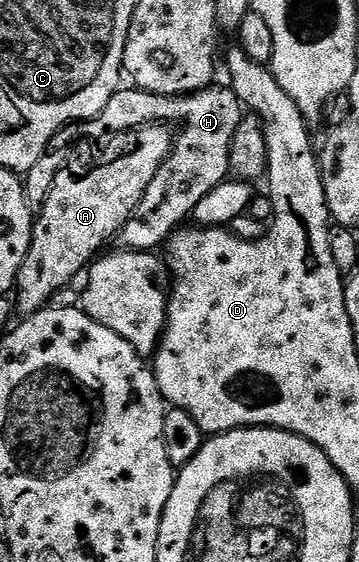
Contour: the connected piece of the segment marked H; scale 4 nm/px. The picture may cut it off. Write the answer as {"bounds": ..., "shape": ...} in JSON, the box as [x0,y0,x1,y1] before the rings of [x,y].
{"bounds":[23,83,246,250],"shape":[[[216,83],[209,88],[201,89],[199,93],[189,93],[183,97],[160,97],[156,93],[135,87],[117,89],[110,99],[110,103],[106,103],[106,107],[97,117],[92,117],[89,121],[78,121],[65,125],[56,134],[51,146],[42,155],[42,159],[38,159],[38,163],[34,163],[34,167],[30,167],[30,171],[23,174],[24,194],[29,205],[39,207],[44,204],[44,201],[50,195],[50,187],[54,187],[54,179],[58,175],[58,171],[62,171],[69,164],[68,148],[71,145],[76,145],[79,141],[96,143],[113,133],[122,133],[125,129],[139,129],[142,125],[173,123],[172,121],[180,120],[184,126],[181,127],[180,133],[178,129],[175,134],[172,142],[172,154],[162,163],[162,167],[158,171],[158,175],[154,175],[150,187],[146,187],[146,195],[142,195],[132,220],[127,221],[118,234],[118,241],[121,241],[121,246],[124,249],[159,250],[159,245],[161,248],[168,238],[187,222],[184,220],[189,220],[192,217],[194,207],[198,207],[199,201],[205,195],[210,195],[210,191],[214,191],[214,187],[218,187],[224,181],[229,180],[230,143],[234,143],[234,134],[238,131],[238,123],[242,123],[242,119],[246,116],[246,109],[240,102],[242,100],[241,94],[235,88],[232,89],[227,89],[226,86]]]}

